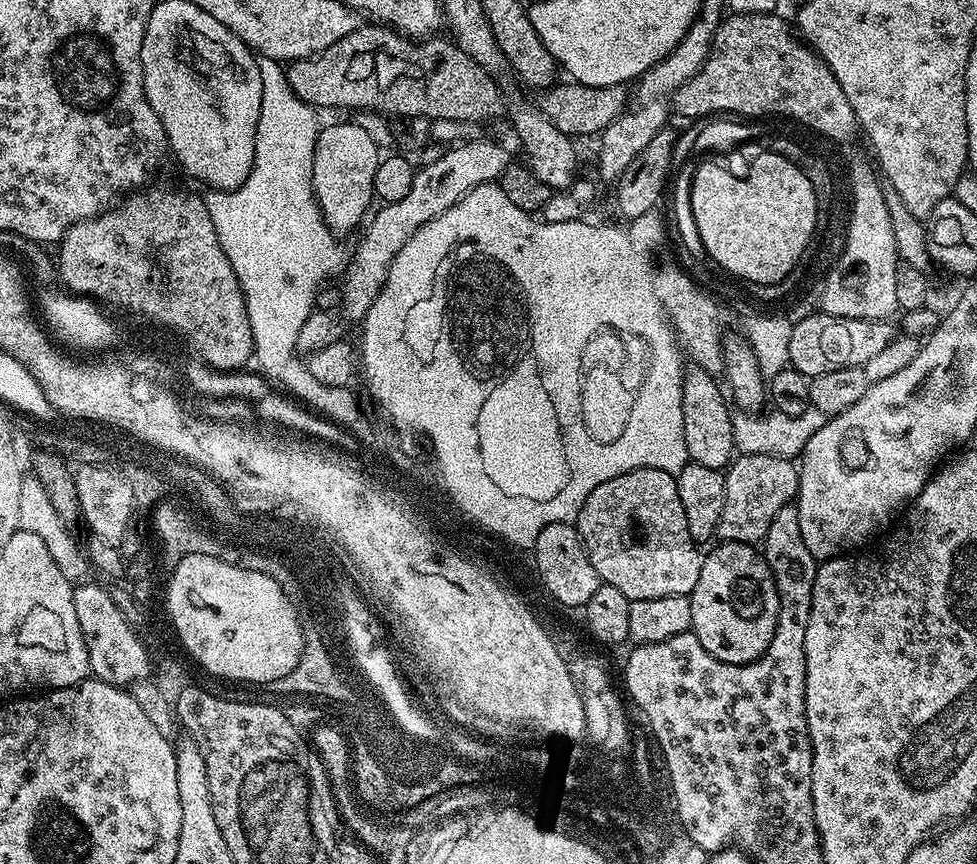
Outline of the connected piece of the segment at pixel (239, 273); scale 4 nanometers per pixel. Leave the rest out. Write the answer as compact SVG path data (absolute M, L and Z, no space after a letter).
M256 56L256 65L262 74L262 110L258 114L258 130L256 131L256 141L254 142L254 166L250 178L241 188L235 188L229 192L209 191L204 196L206 210L210 210L210 222L214 222L214 230L218 234L218 242L222 242L222 250L226 250L226 258L230 258L230 264L234 266L234 272L240 283L240 289L246 302L246 310L250 320L300 320L306 322L308 315L313 311L316 303L316 293L318 286L323 285L336 271L339 273L346 264L346 252L340 249L337 237L326 226L323 216L320 215L320 204L312 195L312 167L314 166L314 146L316 145L316 136L320 133L322 127L321 121L316 121L318 116L317 109L311 104L302 102L298 94L288 81L288 73L285 65L278 60L271 60L269 56Z

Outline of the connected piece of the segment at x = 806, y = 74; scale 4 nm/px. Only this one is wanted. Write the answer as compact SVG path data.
M767 12L766 14L728 14L721 20L718 30L714 34L714 42L710 54L706 58L706 62L702 66L702 70L698 70L698 74L694 74L694 78L690 78L685 82L675 94L672 95L670 108L673 113L676 112L680 116L704 116L711 117L713 114L735 114L740 118L756 118L752 116L768 116L773 112L776 116L787 116L789 121L801 117L807 124L815 125L821 131L827 130L830 136L857 134L858 125L856 123L856 115L850 106L850 102L846 102L846 94L842 94L842 86L838 86L838 78L834 78L834 74L826 66L822 57L816 55L799 35L794 31L793 25L788 24L776 12Z

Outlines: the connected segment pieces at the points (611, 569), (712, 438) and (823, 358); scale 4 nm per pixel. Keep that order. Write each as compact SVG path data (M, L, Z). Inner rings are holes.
M639 468L602 482L586 498L574 527L601 581L622 590L628 600L691 597L698 582L702 552L696 549L698 542L690 538L673 473Z
M689 367L685 371L682 386L682 434L686 438L686 450L691 463L724 470L732 463L737 451L732 425L734 412L725 389L721 385L720 388L715 378L704 368Z
M817 310L808 317L799 317L792 325L790 354L788 362L803 376L809 378L818 374L830 374L830 370L863 368L870 358L885 349L894 335L894 328L887 320L863 320L842 318Z

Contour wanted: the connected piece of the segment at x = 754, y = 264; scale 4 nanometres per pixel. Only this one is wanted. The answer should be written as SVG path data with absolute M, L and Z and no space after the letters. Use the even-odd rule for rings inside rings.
M767 150L752 164L748 176L735 176L720 164L704 164L692 172L692 206L698 234L707 255L735 277L748 276L752 281L776 281L783 277L805 246L804 228L808 228L808 202L812 190L804 188L806 174L794 162Z

